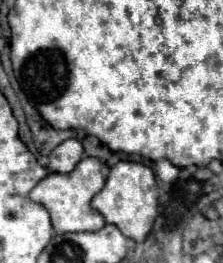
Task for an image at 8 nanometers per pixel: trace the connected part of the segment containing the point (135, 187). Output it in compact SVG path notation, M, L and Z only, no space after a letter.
M118 161L110 169L104 189L92 199L92 207L104 215L106 223L116 225L128 239L144 241L158 215L158 185L152 169L134 161Z

